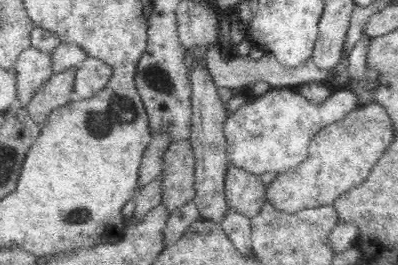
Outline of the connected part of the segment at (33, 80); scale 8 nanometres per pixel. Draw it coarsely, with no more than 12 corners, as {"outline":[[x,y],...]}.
{"outline":[[29,46],[16,59],[24,108],[52,76],[52,52]]}

